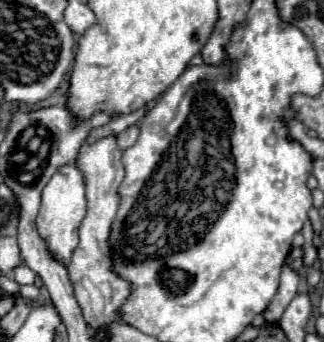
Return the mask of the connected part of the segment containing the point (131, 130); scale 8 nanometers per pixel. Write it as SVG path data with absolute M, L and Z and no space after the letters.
M136 125L128 127L126 131L118 133L118 135L116 135L116 139L118 139L118 147L120 147L122 151L126 151L128 147L132 147L132 145L136 143L136 139L138 139L138 127L136 127Z

